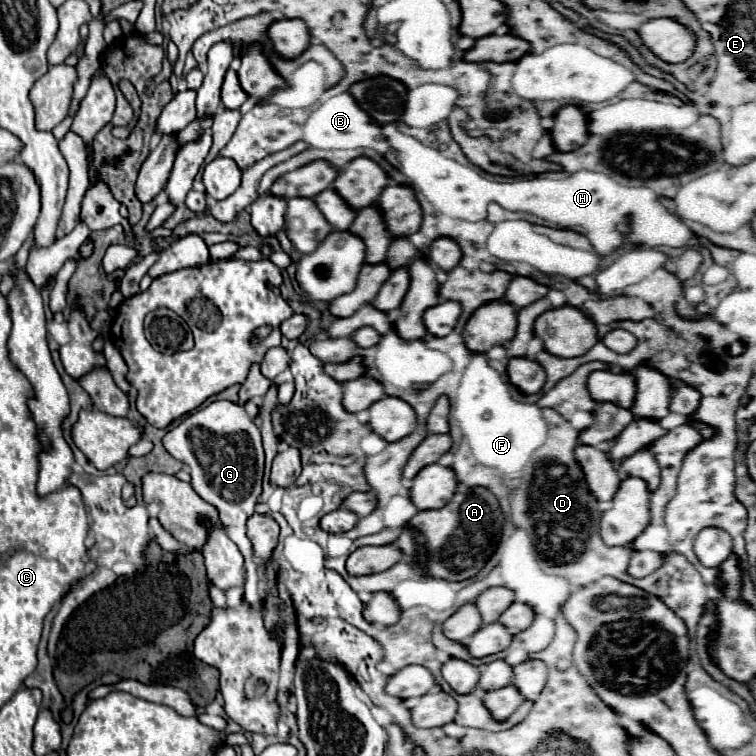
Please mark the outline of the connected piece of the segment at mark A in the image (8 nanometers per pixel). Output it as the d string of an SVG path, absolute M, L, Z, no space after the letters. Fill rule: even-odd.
M471 488L457 492L449 504L439 510L417 512L395 540L397 548L411 558L411 568L419 576L435 576L443 580L473 578L493 556L503 526L503 510L495 494L487 488Z

